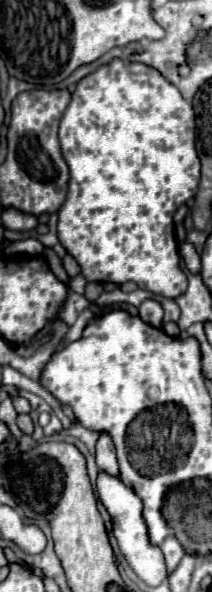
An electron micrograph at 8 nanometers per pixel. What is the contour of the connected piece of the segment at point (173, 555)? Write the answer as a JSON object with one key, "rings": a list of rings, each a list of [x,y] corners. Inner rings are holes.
{"rings":[[[172,534],[172,536],[168,536],[168,538],[160,544],[160,550],[162,550],[164,558],[166,558],[166,568],[168,568],[168,572],[172,572],[172,570],[178,566],[178,562],[182,560],[182,554],[184,554],[182,544],[180,544],[180,542],[176,540],[176,536]]]}

